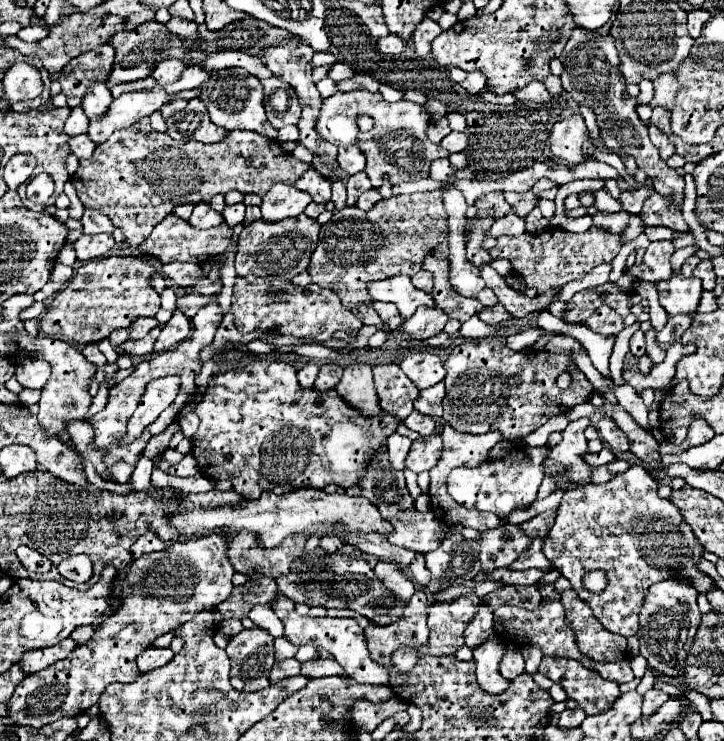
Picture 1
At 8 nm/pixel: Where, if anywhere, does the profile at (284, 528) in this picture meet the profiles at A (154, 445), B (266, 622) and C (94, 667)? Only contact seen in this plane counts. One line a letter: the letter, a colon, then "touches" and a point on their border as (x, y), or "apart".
A: touches (148, 458)
B: apart
C: touches (201, 536)

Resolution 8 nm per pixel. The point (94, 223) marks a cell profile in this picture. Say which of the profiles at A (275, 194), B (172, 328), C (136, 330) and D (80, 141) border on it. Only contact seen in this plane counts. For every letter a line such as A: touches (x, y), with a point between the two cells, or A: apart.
A: apart
B: apart
C: apart
D: apart

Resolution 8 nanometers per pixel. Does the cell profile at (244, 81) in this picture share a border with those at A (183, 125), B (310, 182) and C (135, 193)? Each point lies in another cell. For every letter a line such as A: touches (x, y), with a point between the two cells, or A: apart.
A: touches (209, 116)
B: apart
C: touches (254, 132)

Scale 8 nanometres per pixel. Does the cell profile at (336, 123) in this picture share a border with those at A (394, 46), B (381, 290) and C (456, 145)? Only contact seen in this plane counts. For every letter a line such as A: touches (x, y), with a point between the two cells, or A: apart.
A: apart
B: apart
C: touches (444, 148)

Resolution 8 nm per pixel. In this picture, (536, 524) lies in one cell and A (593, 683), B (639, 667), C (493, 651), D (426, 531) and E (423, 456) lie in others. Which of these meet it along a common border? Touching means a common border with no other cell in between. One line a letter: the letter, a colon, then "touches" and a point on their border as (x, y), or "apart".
A: apart
B: apart
C: apart
D: apart
E: apart

